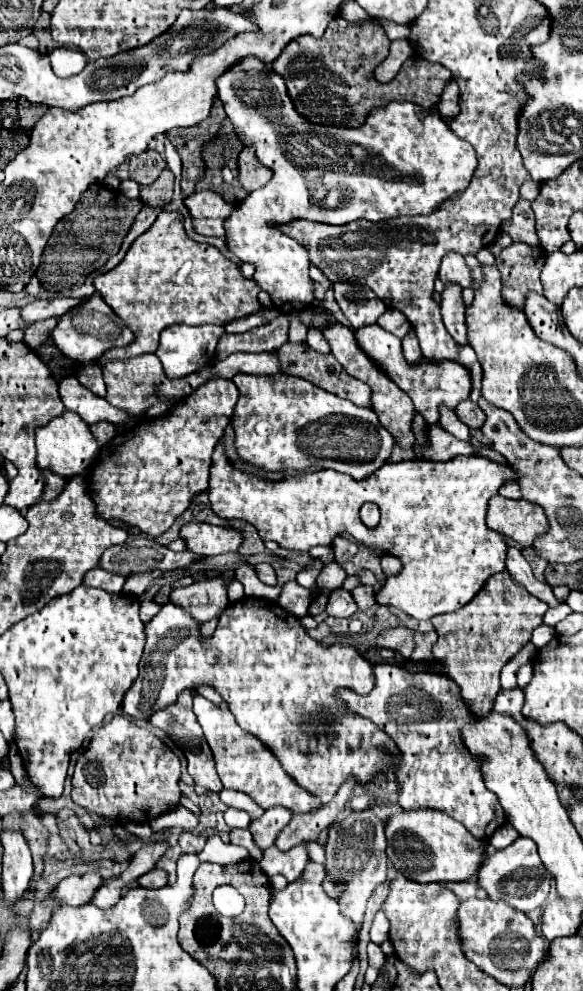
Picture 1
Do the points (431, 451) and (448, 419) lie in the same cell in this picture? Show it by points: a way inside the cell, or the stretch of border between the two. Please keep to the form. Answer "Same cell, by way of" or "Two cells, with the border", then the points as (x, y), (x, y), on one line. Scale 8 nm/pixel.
Two cells, with the border (438, 424), (440, 424), (446, 431), (452, 433), (452, 435), (457, 436), (458, 439), (471, 440)

